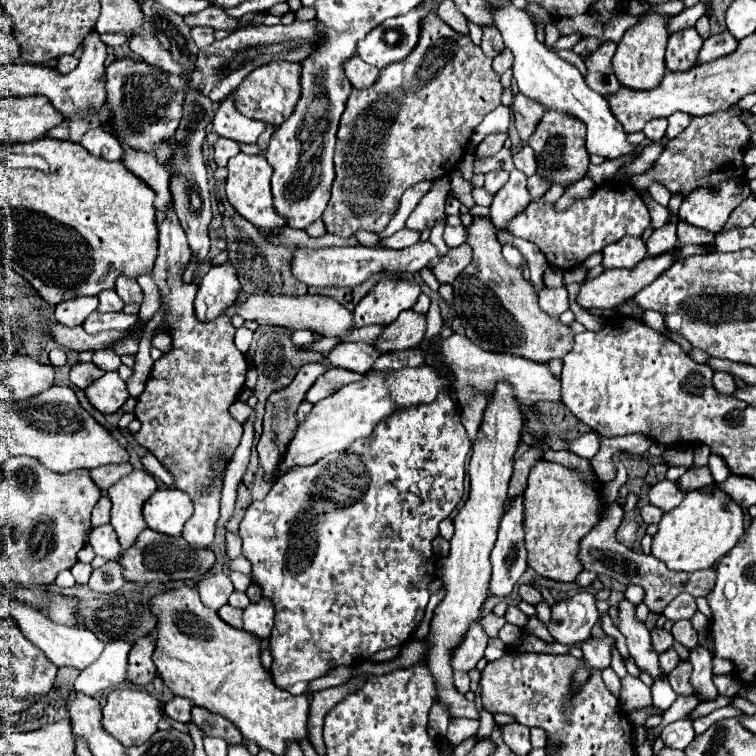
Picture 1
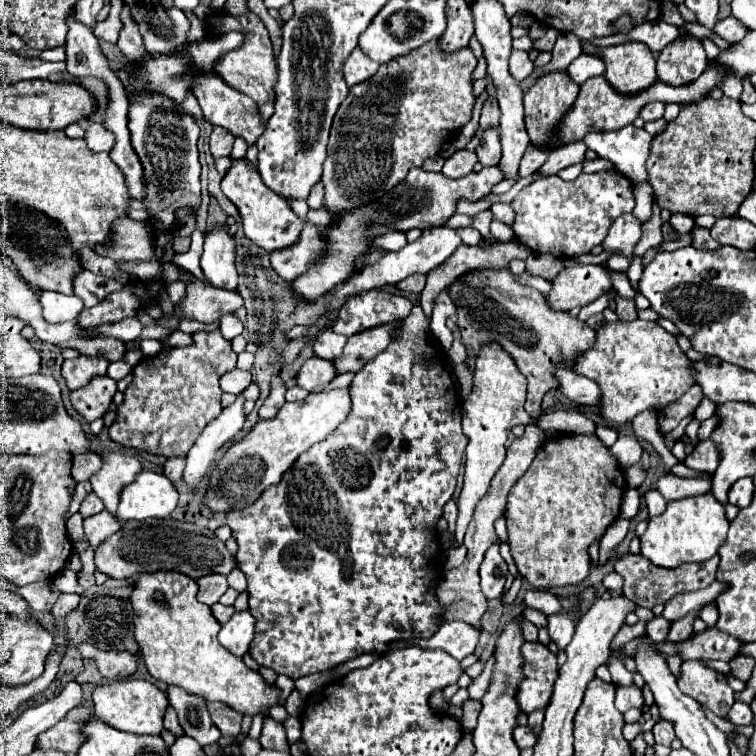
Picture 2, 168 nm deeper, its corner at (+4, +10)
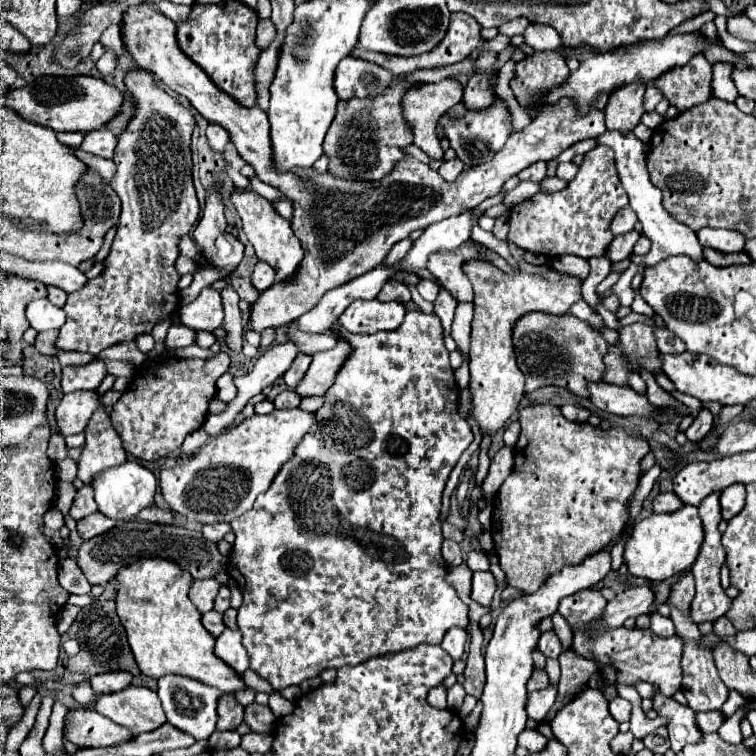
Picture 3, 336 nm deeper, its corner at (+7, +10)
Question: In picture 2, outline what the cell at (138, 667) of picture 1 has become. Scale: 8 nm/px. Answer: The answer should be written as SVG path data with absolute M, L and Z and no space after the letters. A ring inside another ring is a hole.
M81 644L79 652L83 658L95 660L99 674L107 680L125 680L137 670L137 658L129 652L103 652L91 644Z

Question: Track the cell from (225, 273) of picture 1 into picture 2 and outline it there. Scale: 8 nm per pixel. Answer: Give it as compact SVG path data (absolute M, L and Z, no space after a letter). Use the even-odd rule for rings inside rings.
M215 226L205 232L201 268L215 288L237 290L237 272L235 272L235 240L227 232L227 226Z

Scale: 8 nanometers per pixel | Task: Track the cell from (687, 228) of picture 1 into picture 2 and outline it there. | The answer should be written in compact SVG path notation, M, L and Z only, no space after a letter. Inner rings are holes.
M695 228L693 230L693 246L697 248L697 250L707 250L707 248L713 248L713 238L711 238L711 234L709 234L709 230L707 228Z

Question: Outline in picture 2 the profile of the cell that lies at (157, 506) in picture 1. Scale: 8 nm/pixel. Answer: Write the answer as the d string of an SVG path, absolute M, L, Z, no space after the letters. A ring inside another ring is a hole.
M141 470L135 482L123 486L119 494L117 518L121 522L167 518L175 510L177 500L179 494L167 476Z

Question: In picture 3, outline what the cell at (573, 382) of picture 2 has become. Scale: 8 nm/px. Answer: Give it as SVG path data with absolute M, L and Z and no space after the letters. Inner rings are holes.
M588 382L588 400L602 412L620 416L650 414L652 406L646 396L636 394L628 386L612 386L606 382Z

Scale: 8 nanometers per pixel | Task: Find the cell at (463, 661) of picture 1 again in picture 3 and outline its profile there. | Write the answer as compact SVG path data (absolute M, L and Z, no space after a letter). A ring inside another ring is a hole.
M454 626L450 628L446 634L444 634L444 640L442 640L442 648L454 658L454 660L460 660L462 654L464 654L464 644L466 644L466 630L460 628L460 626Z

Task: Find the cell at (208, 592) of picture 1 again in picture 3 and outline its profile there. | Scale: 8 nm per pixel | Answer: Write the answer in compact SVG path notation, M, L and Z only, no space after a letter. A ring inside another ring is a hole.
M206 578L206 580L194 580L192 588L190 588L190 600L194 602L194 606L204 614L208 610L212 610L214 606L214 598L220 590L220 582L216 578Z

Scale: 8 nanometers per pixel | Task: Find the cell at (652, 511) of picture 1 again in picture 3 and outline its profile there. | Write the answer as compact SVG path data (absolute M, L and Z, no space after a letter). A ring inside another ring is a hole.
M664 492L664 494L658 494L654 500L652 500L652 510L654 512L674 512L682 506L680 498L676 498L676 494L672 492Z

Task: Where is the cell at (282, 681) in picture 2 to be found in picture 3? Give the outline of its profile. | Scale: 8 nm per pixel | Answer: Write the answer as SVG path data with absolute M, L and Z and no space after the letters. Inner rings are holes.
M276 690L270 694L268 706L270 706L270 710L274 712L276 718L282 718L282 716L286 716L286 714L290 714L294 710L294 704L290 700L286 700L282 696L282 692L276 692Z

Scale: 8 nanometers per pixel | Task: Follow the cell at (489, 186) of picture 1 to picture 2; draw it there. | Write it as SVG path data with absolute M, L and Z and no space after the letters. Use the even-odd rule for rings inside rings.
M489 128L477 134L481 138L481 144L475 148L475 154L483 166L497 166L501 158L501 144L499 144L499 132L497 128Z

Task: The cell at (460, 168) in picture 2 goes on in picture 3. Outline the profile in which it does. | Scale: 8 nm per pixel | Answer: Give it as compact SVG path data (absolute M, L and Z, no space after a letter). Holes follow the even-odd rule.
M454 158L454 160L446 160L446 162L442 162L442 166L438 168L438 174L440 174L444 180L452 182L452 180L456 180L456 178L460 176L462 168L464 168L464 162L458 160L458 158Z

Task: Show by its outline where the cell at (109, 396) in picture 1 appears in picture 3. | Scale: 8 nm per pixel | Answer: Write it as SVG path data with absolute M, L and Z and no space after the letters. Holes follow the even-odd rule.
M76 390L64 394L60 406L56 408L58 428L62 436L84 432L90 416L100 408L100 394L96 390Z

